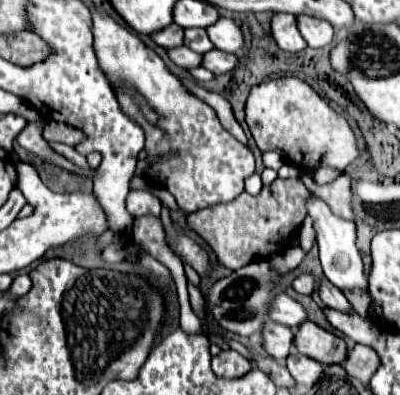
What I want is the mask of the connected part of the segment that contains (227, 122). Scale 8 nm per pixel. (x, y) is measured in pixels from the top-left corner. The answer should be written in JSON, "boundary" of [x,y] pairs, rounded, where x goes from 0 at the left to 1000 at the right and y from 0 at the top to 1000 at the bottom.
{"boundary":[[[475,205],[475,215],[470,215],[470,210],[460,210],[460,215],[465,215],[465,225],[470,225],[480,241],[490,241],[495,251],[505,251],[510,261],[520,261],[520,266],[540,281],[555,322],[560,322],[585,352],[595,352],[605,367],[615,367],[615,342],[610,342],[610,332],[605,332],[605,322],[595,316],[595,306],[585,301],[585,286],[580,286],[580,271],[575,271],[570,251],[560,251],[560,246],[545,241],[545,235],[525,235],[525,230],[495,220],[495,215],[480,210],[480,205]]]}

